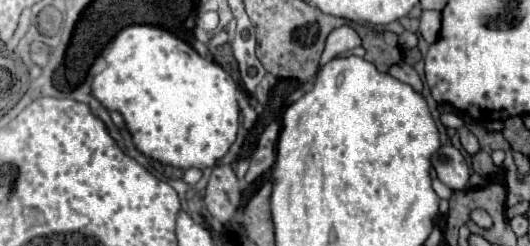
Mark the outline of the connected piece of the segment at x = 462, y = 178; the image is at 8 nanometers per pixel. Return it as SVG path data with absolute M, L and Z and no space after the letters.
M449 142L441 146L433 156L433 166L437 170L437 178L453 190L463 190L469 182L469 166L463 154L451 146Z

